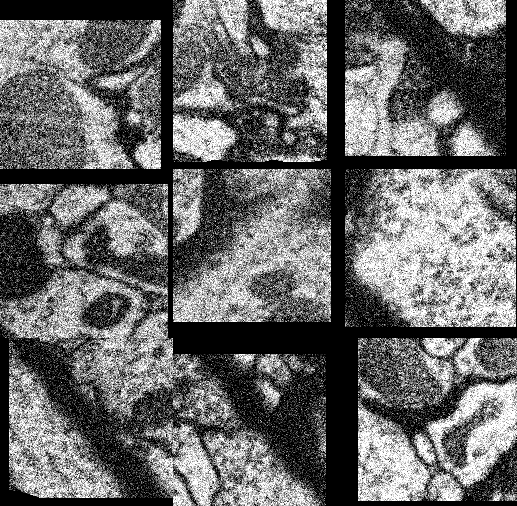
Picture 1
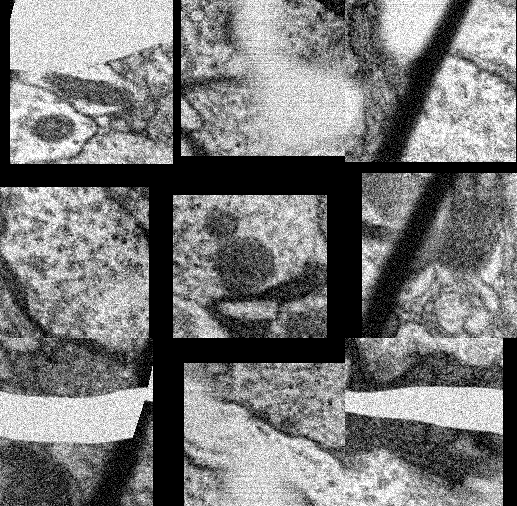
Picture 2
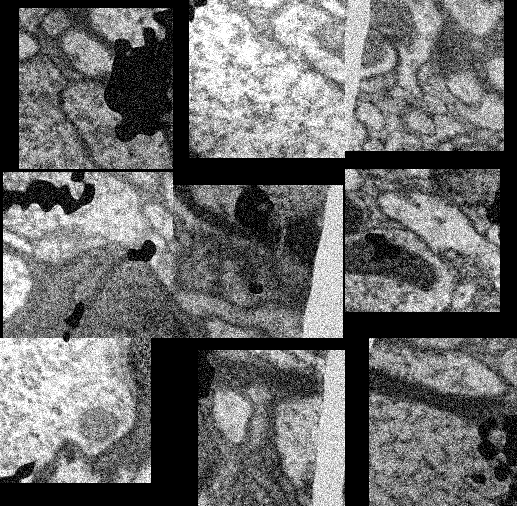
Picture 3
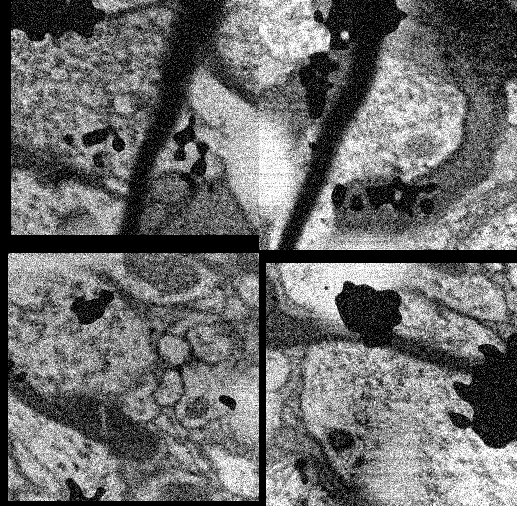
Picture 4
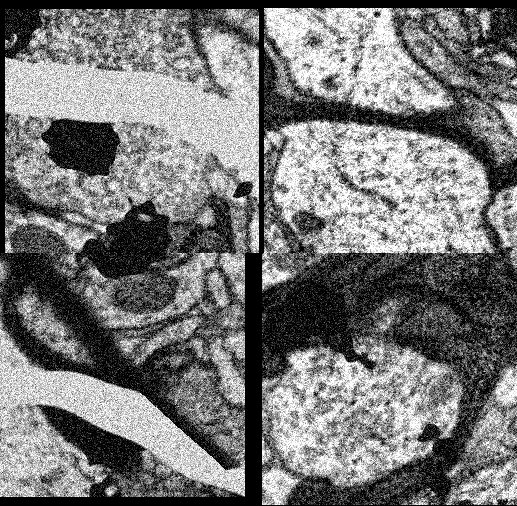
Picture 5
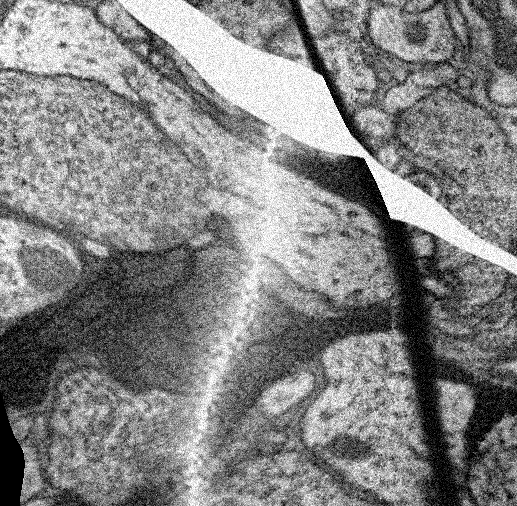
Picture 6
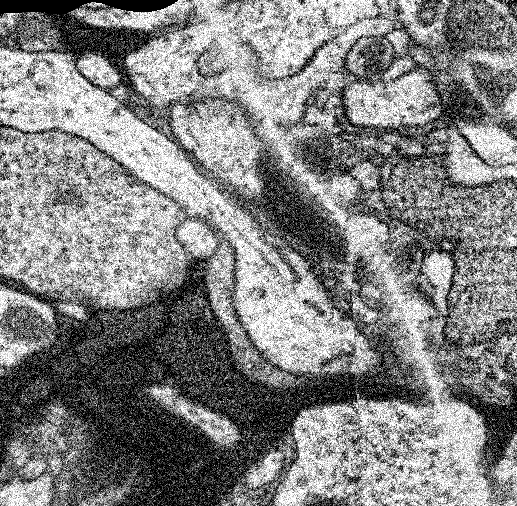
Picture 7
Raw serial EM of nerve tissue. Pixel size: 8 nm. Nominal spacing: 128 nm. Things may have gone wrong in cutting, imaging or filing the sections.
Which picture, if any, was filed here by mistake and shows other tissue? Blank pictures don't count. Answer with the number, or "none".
none

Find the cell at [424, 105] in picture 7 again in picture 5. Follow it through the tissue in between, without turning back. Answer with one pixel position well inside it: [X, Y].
[145, 299]

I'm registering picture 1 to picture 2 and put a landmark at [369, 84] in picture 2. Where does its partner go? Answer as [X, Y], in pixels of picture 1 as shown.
[211, 18]

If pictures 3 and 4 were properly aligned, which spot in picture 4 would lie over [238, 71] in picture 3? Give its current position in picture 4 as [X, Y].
[37, 284]

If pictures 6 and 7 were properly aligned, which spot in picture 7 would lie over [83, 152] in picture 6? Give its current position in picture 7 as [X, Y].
[70, 212]

